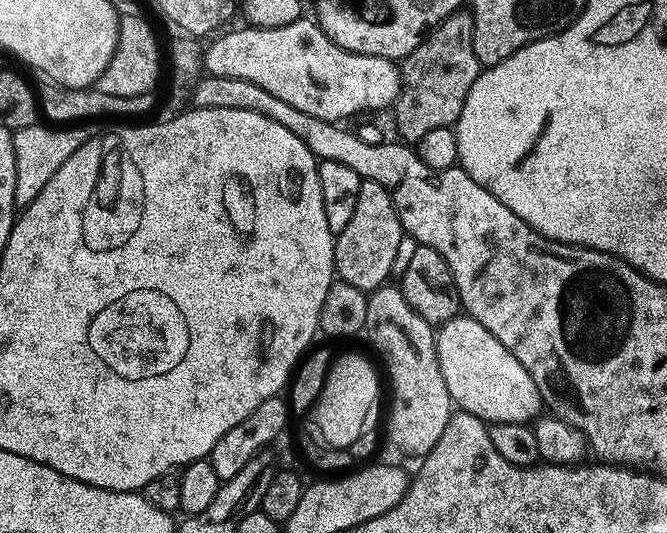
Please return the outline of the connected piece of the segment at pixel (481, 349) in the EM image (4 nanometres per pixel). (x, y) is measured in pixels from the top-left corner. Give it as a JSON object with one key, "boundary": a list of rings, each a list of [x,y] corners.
{"boundary":[[[459,316],[440,328],[437,336],[436,349],[448,395],[459,409],[496,426],[520,426],[539,417],[544,399],[533,376],[481,323],[469,316]]]}

